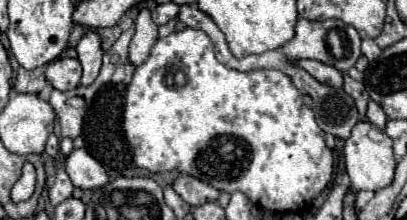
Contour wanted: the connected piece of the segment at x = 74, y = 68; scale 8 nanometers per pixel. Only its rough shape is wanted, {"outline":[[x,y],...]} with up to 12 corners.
{"outline":[[61,56],[47,64],[45,78],[55,90],[73,90],[81,64]]}

